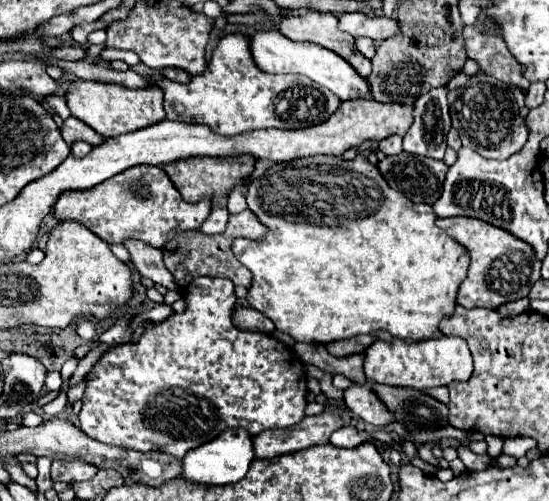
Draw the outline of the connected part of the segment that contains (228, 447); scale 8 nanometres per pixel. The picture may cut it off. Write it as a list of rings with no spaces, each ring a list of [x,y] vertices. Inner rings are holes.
[[[228,429],[214,441],[208,441],[202,447],[190,449],[182,459],[182,475],[180,477],[186,481],[192,481],[192,483],[202,483],[202,485],[238,483],[246,475],[246,471],[252,463],[252,457],[254,457],[252,435],[244,433],[242,429]]]

